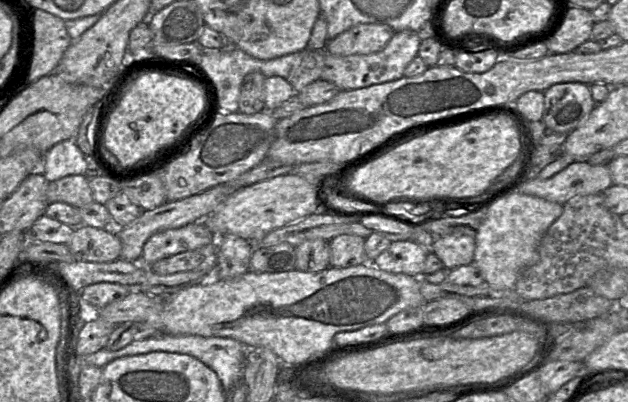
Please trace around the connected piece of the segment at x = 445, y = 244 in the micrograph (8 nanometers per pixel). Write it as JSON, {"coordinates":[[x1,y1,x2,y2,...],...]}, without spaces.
{"coordinates":[[438,236,433,242,433,253,443,262,444,268,452,270,473,262,476,243,475,237]]}

